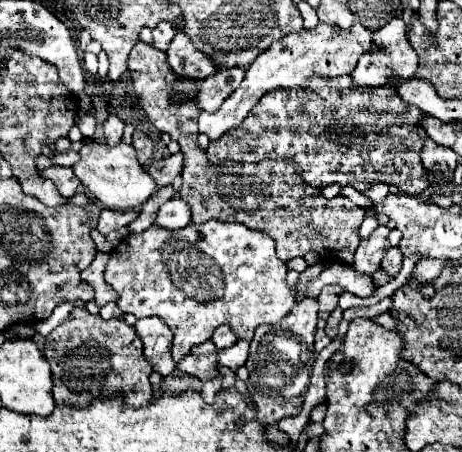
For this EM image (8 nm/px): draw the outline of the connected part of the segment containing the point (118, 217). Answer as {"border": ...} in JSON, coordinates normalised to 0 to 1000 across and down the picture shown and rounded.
{"border":[[[227,460],[227,465],[219,465],[219,473],[214,473],[210,509],[214,509],[223,522],[232,522],[236,513],[275,500],[288,482],[292,482],[292,469],[284,469],[284,465],[279,465],[279,469],[262,469],[262,465],[236,465],[236,460]]]}

